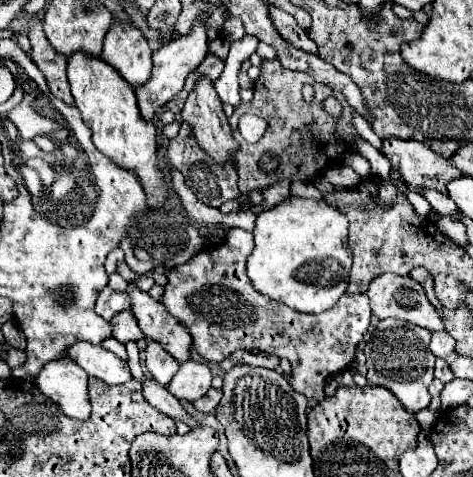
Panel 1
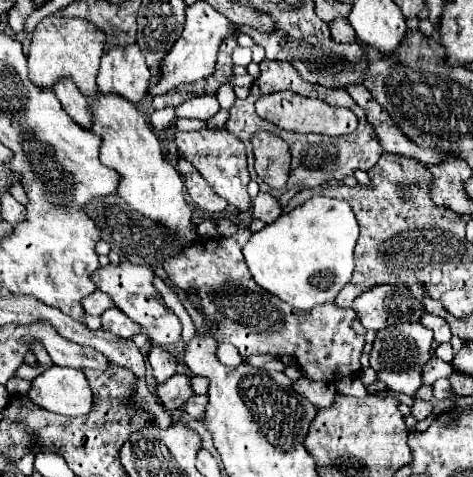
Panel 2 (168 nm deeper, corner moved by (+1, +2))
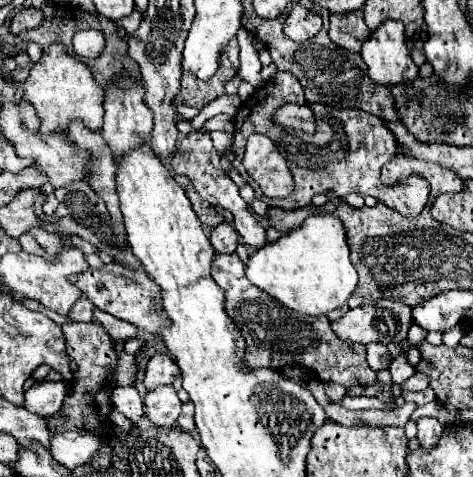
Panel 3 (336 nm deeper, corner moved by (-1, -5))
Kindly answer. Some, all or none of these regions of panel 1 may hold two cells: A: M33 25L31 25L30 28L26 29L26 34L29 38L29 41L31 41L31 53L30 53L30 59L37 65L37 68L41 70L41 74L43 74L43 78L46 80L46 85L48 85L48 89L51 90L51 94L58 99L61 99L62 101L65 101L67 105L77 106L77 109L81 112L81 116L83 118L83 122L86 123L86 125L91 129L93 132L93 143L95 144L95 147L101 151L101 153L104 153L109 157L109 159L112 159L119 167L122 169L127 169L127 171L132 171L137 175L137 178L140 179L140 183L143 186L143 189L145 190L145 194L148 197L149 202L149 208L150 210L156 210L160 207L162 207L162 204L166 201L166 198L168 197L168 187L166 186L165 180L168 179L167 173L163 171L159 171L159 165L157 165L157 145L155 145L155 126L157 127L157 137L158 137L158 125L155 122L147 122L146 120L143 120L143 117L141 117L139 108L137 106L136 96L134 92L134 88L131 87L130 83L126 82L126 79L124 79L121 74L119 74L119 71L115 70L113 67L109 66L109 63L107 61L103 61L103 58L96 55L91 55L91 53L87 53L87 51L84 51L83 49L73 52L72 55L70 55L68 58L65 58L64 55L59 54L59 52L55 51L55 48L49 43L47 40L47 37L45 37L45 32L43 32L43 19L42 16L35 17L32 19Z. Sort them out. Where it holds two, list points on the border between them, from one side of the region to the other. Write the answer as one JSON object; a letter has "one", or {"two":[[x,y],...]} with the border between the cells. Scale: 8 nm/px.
{"A":{"two":[[67,58],[65,74],[74,105]]}}

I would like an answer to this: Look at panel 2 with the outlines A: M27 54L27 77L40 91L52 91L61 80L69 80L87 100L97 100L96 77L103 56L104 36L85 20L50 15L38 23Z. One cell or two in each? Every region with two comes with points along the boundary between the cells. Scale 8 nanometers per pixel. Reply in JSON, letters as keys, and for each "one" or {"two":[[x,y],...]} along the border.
{"A":"one"}

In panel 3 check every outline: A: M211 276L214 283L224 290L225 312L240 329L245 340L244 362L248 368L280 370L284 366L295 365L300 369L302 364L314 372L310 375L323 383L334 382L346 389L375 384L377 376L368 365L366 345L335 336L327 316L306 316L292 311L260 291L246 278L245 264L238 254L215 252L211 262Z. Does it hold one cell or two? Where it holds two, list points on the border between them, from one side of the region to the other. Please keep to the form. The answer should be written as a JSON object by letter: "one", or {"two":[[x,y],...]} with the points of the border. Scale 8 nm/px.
{"A":"one"}

